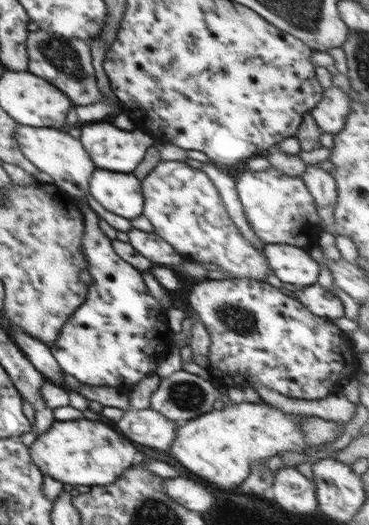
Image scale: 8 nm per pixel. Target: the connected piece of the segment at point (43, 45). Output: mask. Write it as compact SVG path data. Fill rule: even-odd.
M38 29L34 32L28 32L26 51L29 72L63 91L75 106L93 105L105 99L105 94L99 91L100 87L88 41L75 39L75 37L67 39L67 37L51 33L51 31Z

